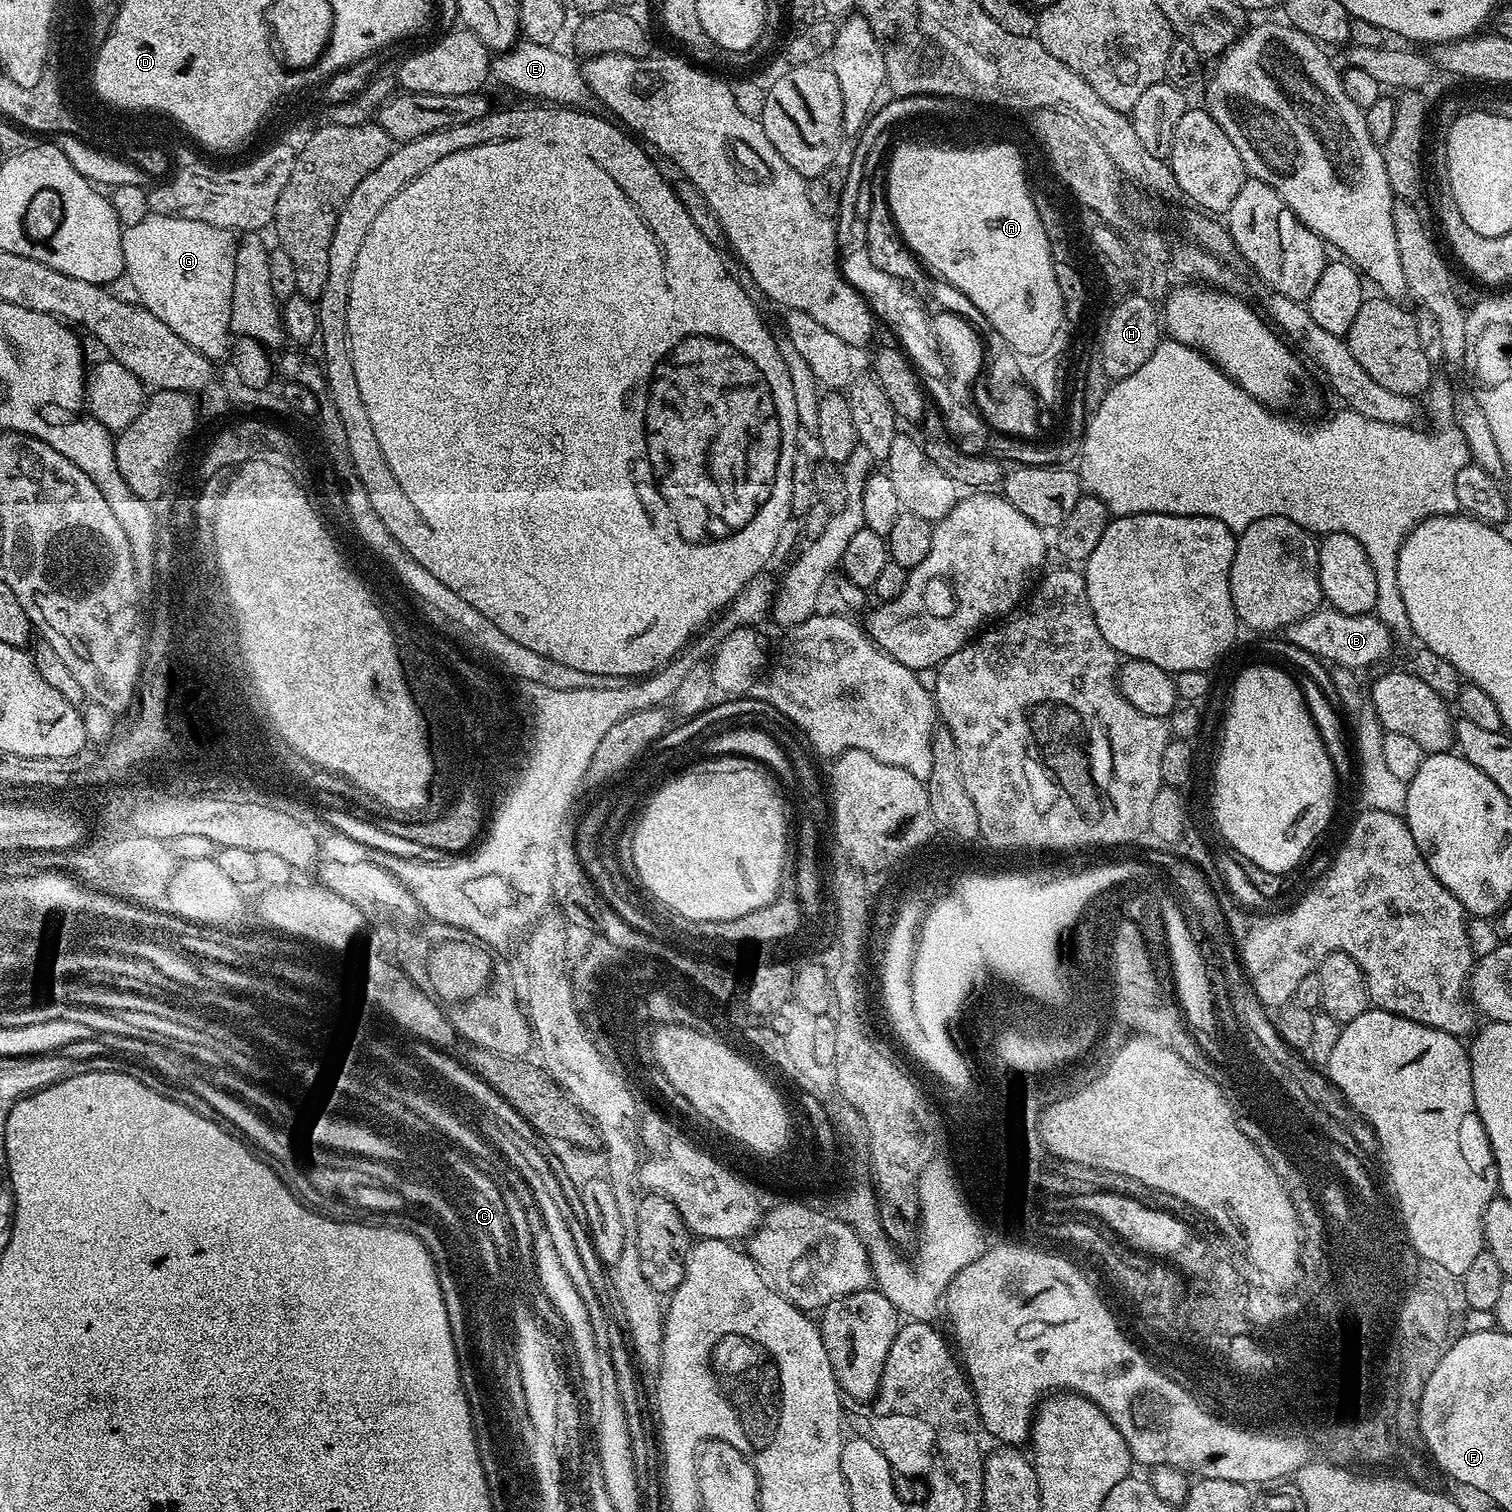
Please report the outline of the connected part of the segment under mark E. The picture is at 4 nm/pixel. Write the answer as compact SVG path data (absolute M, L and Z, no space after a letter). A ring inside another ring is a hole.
M517 42L507 50L501 51L500 56L491 61L490 76L493 81L505 84L508 88L513 88L516 92L521 92L524 96L533 96L536 100L549 100L547 103L552 106L584 106L590 100L588 86L584 81L584 74L579 63L575 64L564 52L559 52L559 47L550 44L529 44L527 42Z

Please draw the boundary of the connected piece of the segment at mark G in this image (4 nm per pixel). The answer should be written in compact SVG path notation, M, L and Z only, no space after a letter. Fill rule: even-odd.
M146 215L139 224L122 231L122 254L126 280L132 283L139 303L154 314L182 342L196 345L202 355L220 355L230 341L230 302L234 298L234 258L237 237L230 228L210 226L201 220L177 216Z

